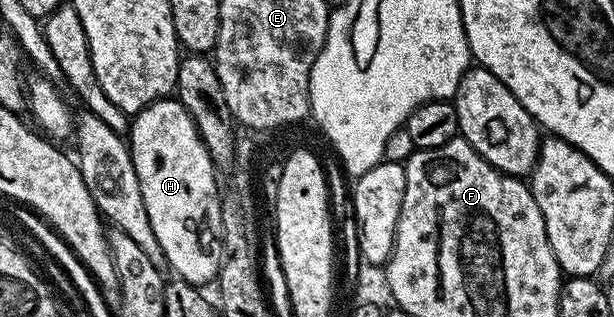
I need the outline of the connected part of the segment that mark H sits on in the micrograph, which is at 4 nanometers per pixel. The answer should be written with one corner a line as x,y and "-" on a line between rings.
175,97
160,98
130,122
130,149
141,185
142,201
171,273
190,285
204,288
220,273
223,263
222,190
216,187
218,170
206,144
186,110

